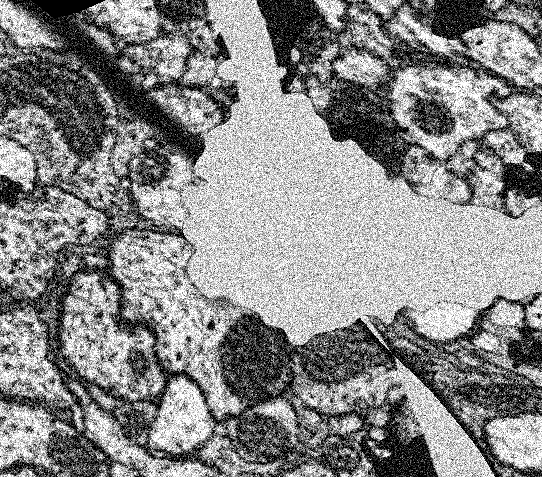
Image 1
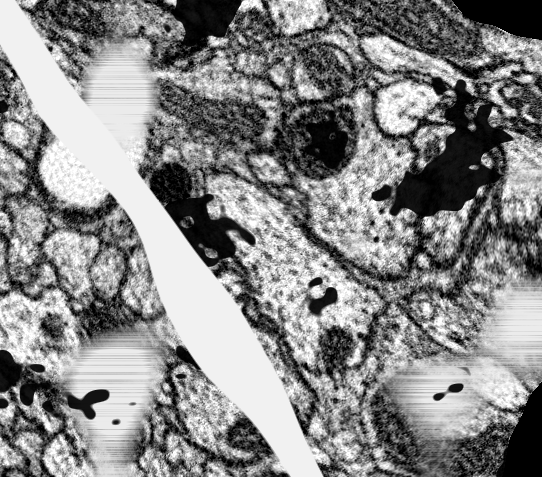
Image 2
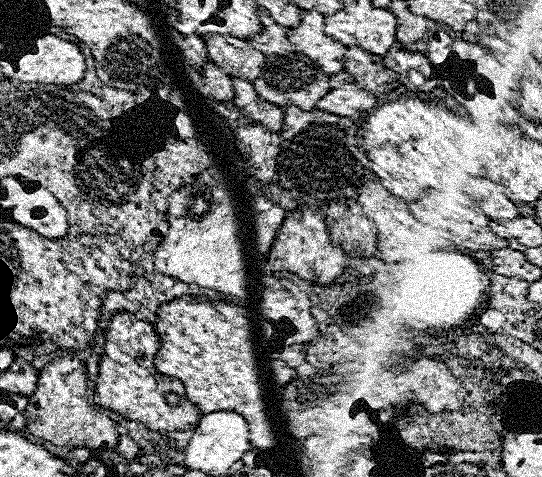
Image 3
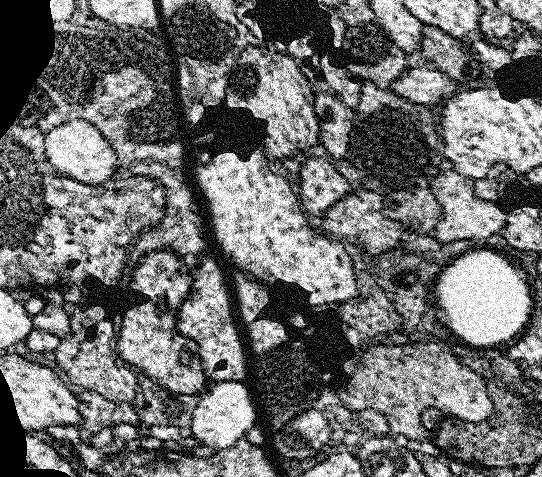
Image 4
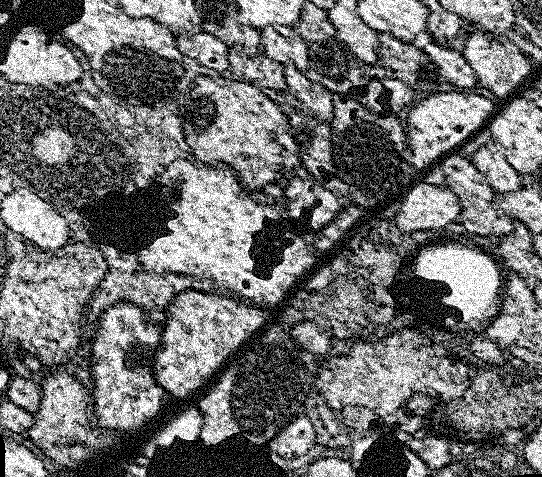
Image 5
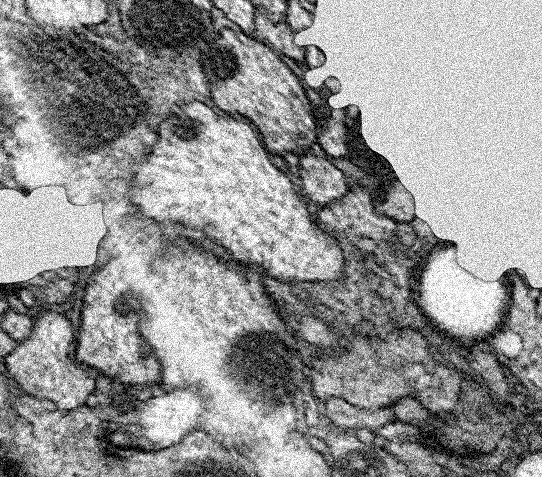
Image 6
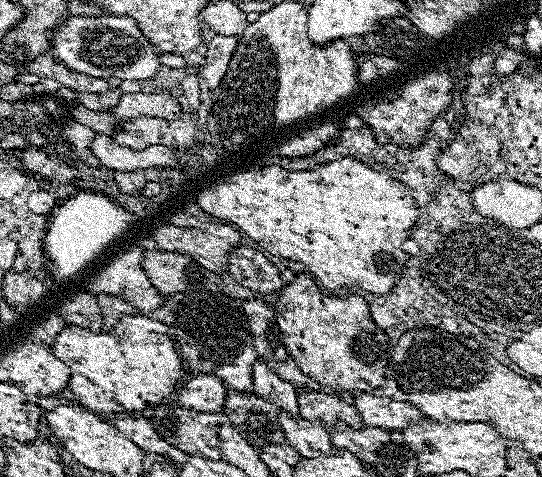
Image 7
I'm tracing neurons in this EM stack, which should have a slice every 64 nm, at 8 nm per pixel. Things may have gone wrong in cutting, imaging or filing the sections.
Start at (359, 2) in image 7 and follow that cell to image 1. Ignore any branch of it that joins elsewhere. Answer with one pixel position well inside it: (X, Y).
(183, 418)

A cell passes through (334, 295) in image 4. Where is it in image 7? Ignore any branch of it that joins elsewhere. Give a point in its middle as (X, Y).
(341, 224)

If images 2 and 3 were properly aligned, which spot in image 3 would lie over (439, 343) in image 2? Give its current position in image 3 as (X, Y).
(101, 238)

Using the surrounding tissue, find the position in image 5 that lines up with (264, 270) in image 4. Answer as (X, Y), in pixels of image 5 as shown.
(265, 294)

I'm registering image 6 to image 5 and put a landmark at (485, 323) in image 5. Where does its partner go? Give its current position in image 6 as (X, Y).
(487, 330)

